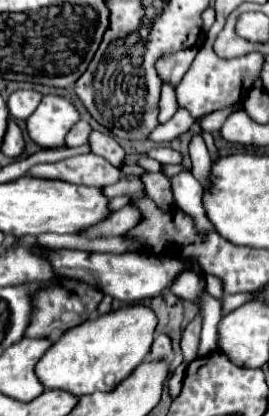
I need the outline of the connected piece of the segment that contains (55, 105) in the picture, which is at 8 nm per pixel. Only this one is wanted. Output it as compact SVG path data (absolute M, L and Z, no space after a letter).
M44 95L38 109L28 117L26 129L34 143L40 147L62 147L64 135L80 119L76 107L58 95Z

